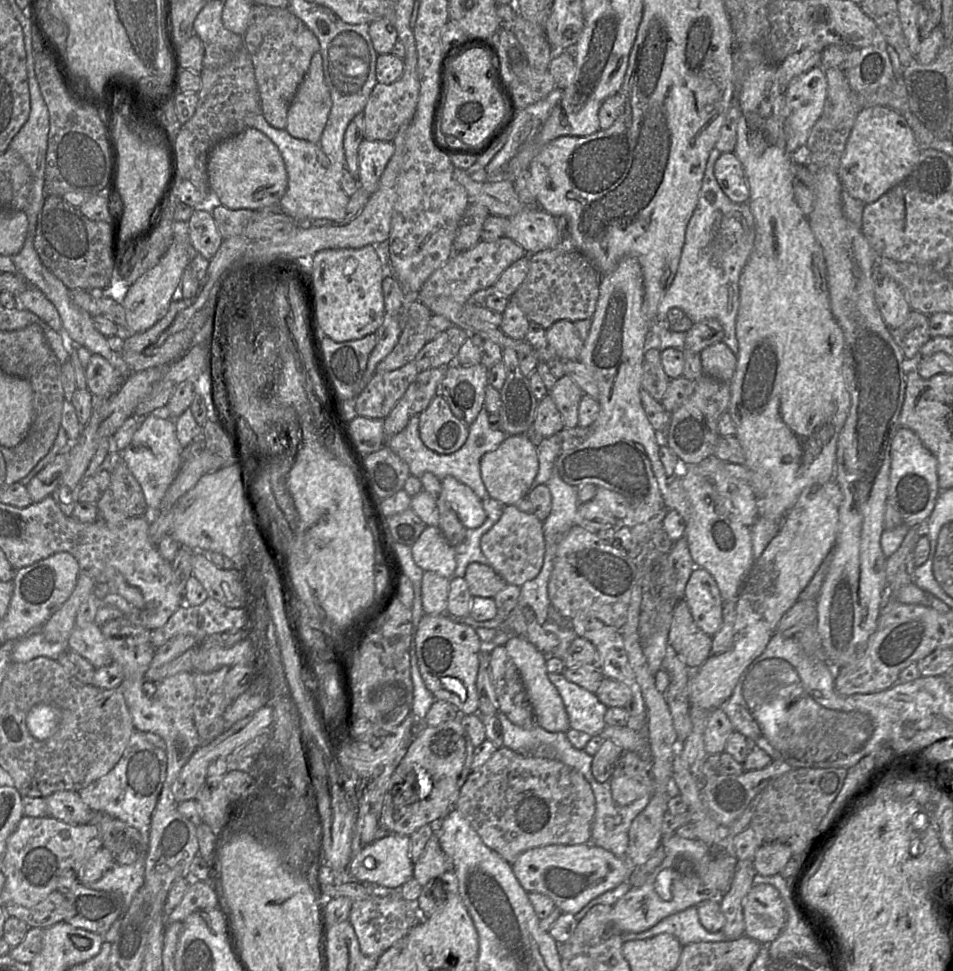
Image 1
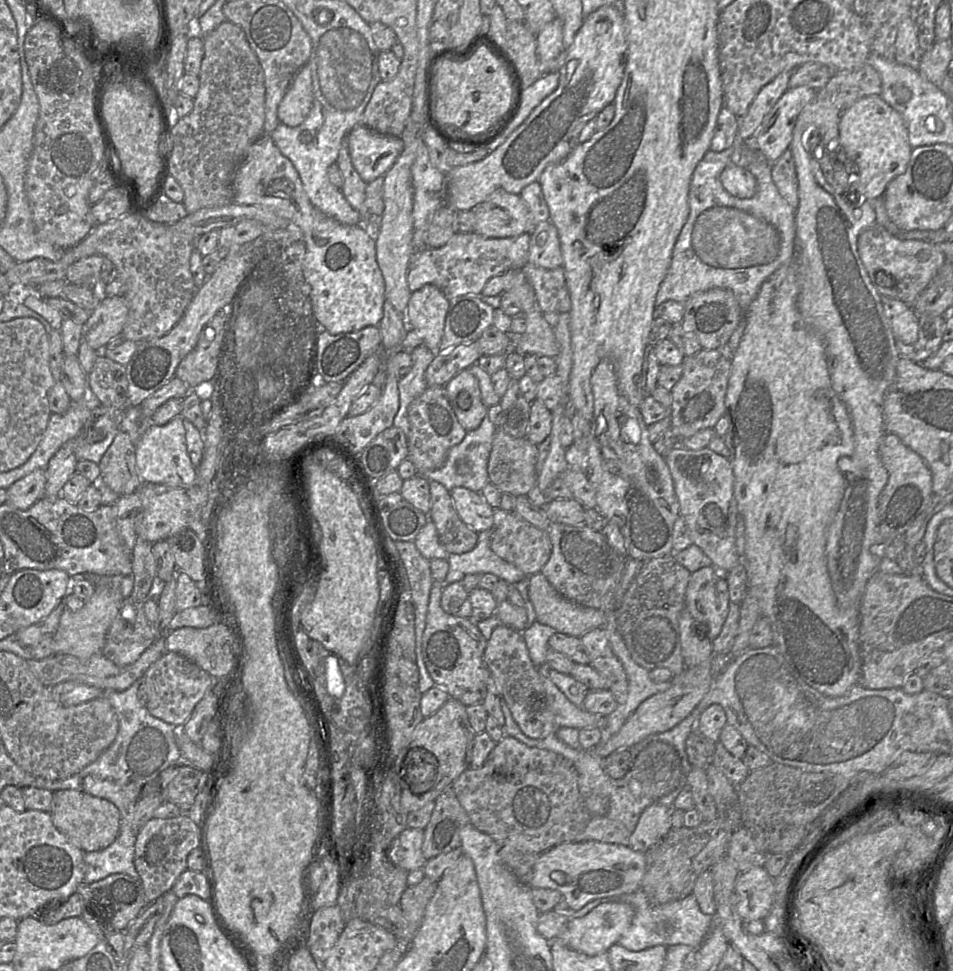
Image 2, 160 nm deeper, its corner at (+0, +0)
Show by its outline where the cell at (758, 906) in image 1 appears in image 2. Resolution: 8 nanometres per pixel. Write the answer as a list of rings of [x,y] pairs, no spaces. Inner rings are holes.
[[[761,863],[740,873],[735,882],[737,912],[743,921],[764,919],[774,901],[774,881]]]

